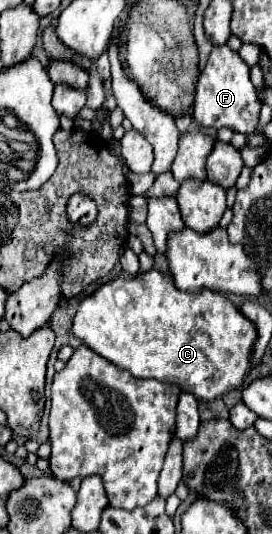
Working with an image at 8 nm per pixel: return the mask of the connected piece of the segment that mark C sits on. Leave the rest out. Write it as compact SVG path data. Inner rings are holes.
M158 270L140 272L128 278L118 276L102 284L94 294L80 302L72 332L96 354L120 368L130 370L134 378L156 378L168 384L178 384L184 392L192 392L202 400L214 400L242 386L246 372L250 370L248 354L256 340L254 324L238 310L234 302L212 290L202 290L200 294L182 292L174 286L170 274L162 274Z

